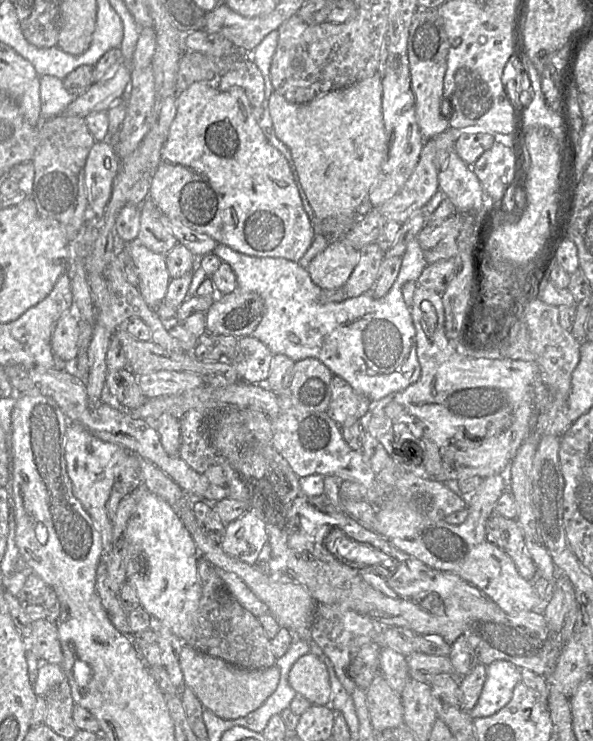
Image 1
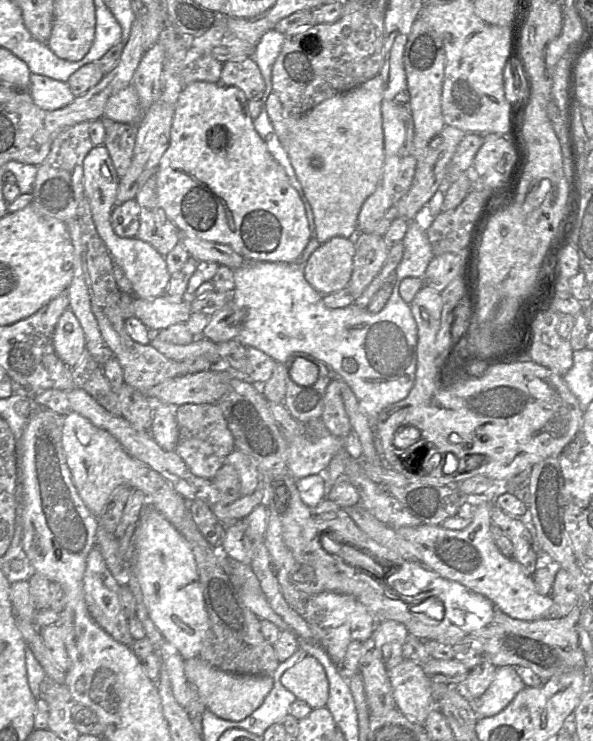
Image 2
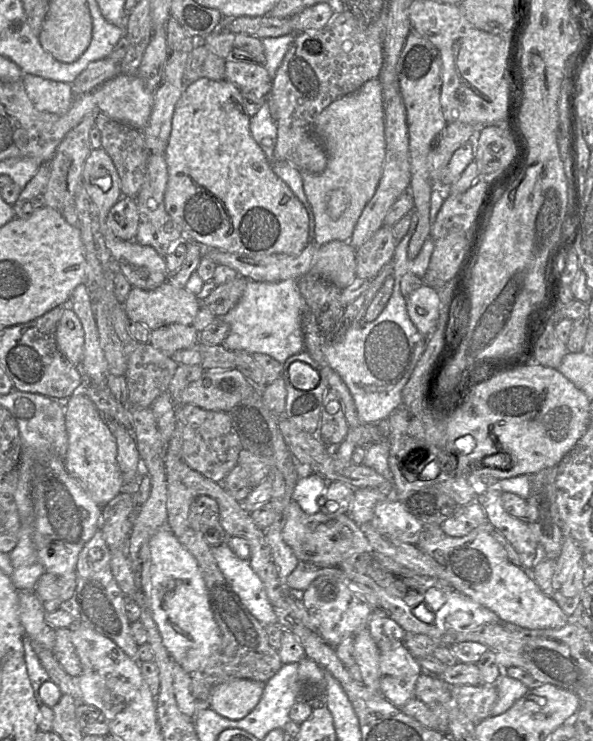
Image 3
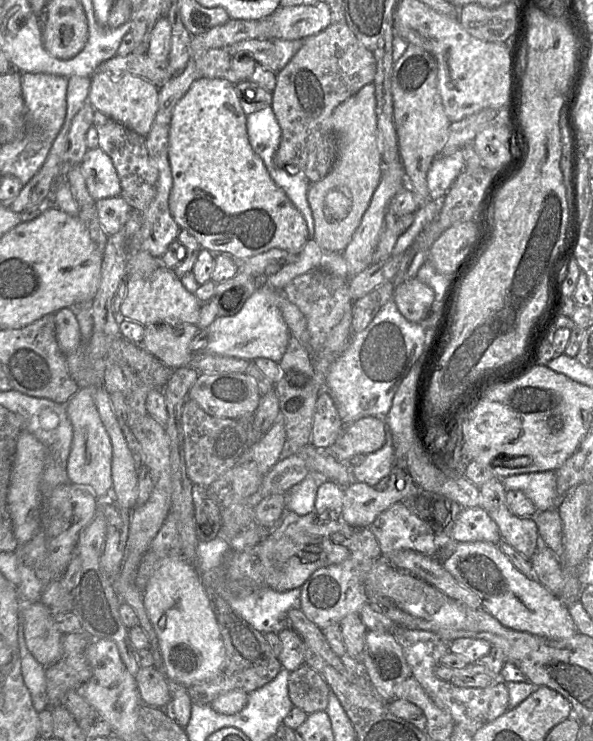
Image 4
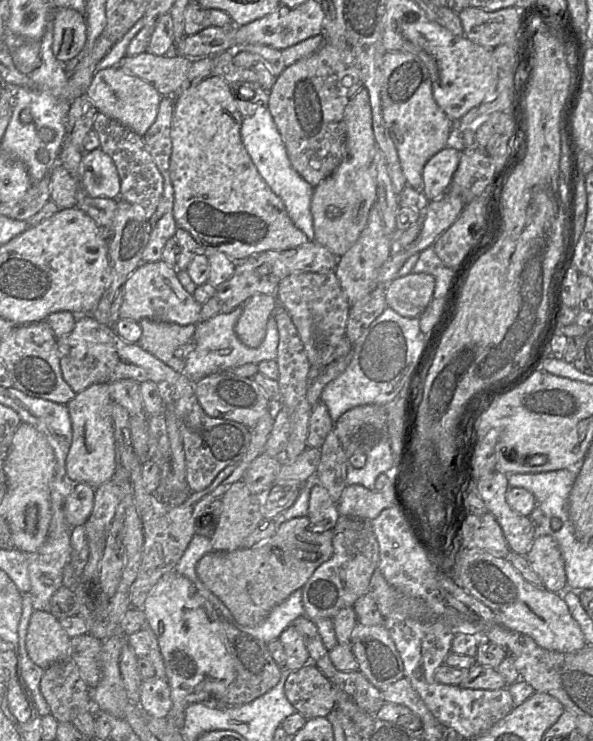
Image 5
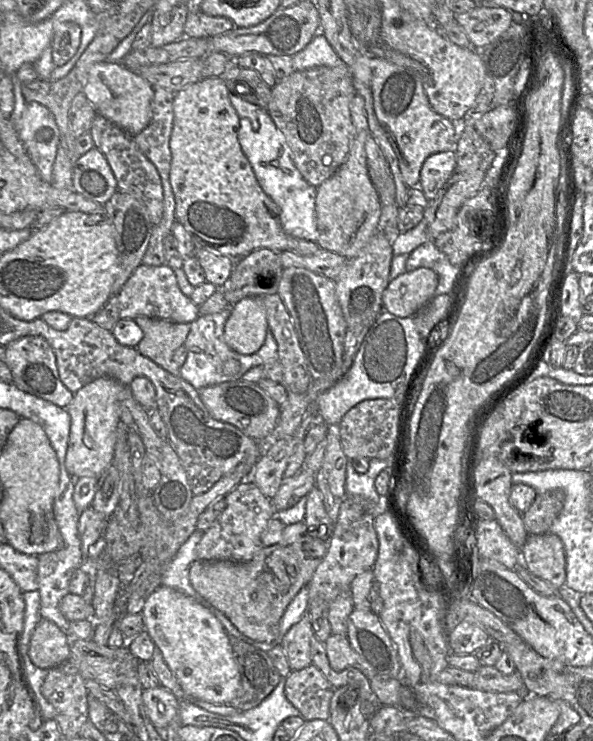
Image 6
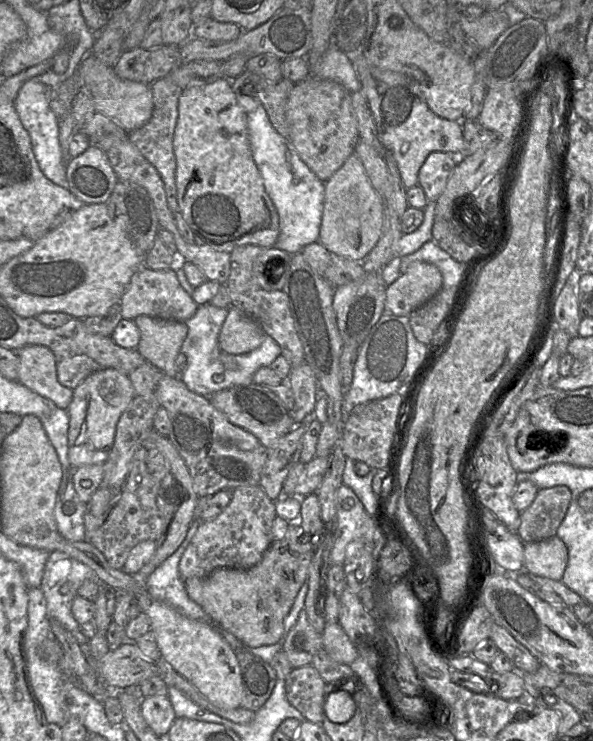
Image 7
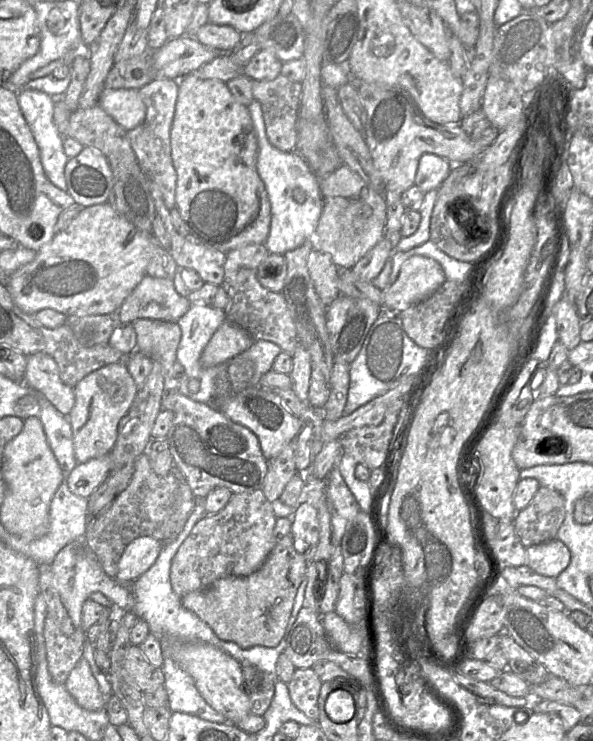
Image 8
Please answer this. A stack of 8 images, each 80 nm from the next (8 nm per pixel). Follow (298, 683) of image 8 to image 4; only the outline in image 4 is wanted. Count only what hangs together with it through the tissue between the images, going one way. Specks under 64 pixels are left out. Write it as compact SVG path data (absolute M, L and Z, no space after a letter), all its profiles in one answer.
M304 664L290 673L288 694L293 706L309 715L317 711L326 711L330 689L317 671Z

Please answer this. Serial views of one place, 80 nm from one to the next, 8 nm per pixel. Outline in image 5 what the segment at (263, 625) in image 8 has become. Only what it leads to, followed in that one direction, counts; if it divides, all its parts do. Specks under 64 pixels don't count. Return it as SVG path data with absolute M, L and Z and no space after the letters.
M308 516L296 517L278 523L276 533L250 548L233 551L212 551L201 558L196 573L206 588L211 591L231 612L235 621L245 627L260 624L269 613L294 591L301 589L313 572L333 555L333 529L324 532L310 530Z

